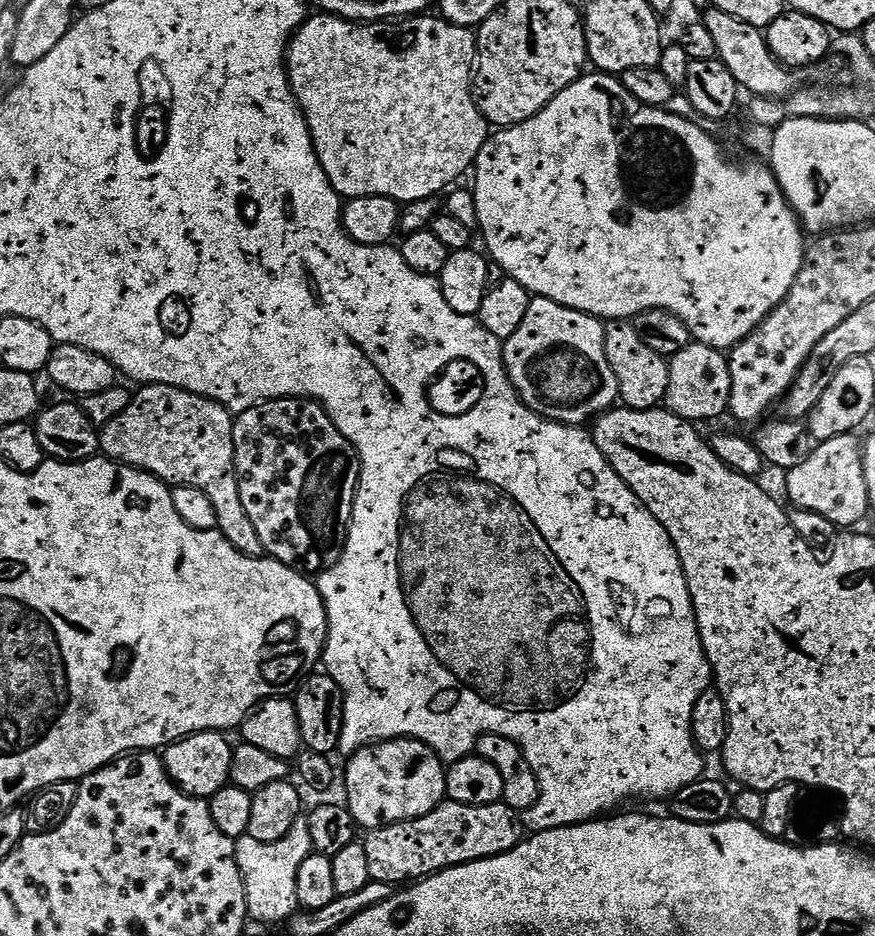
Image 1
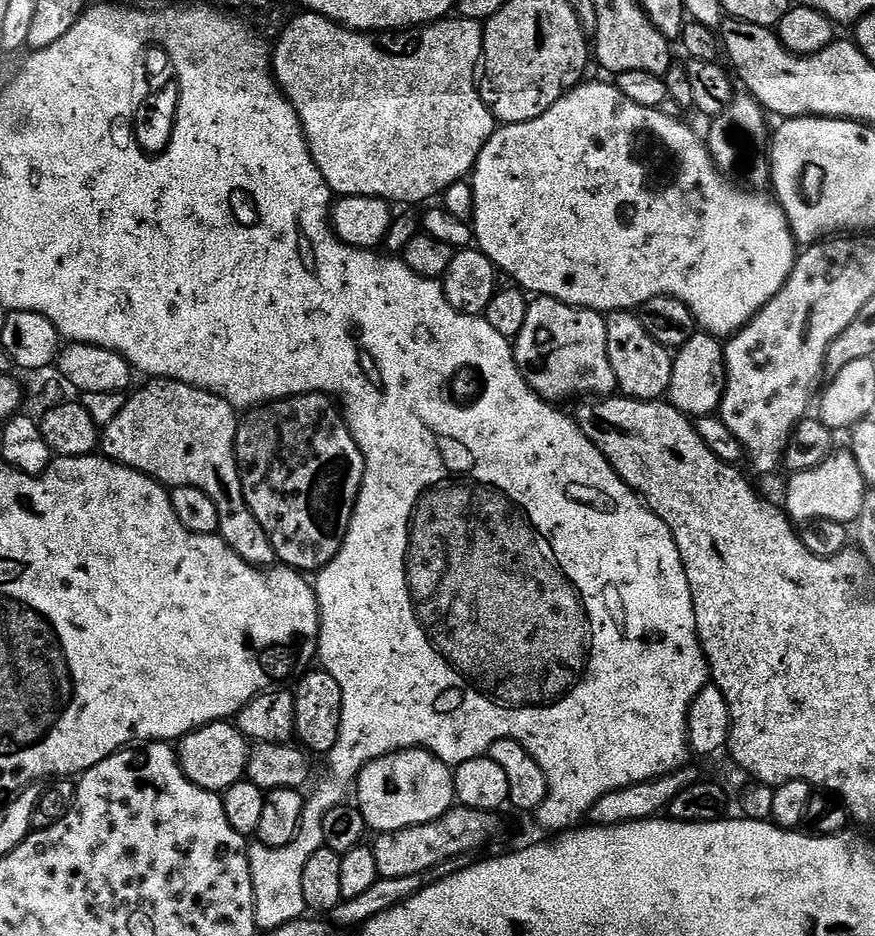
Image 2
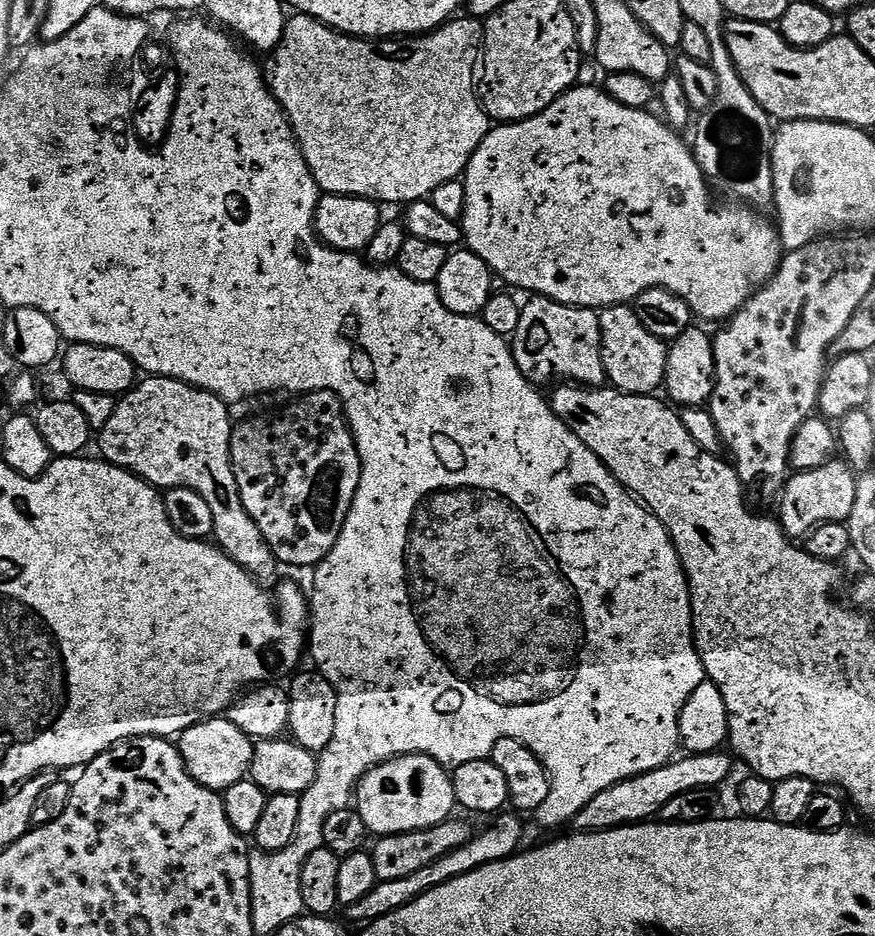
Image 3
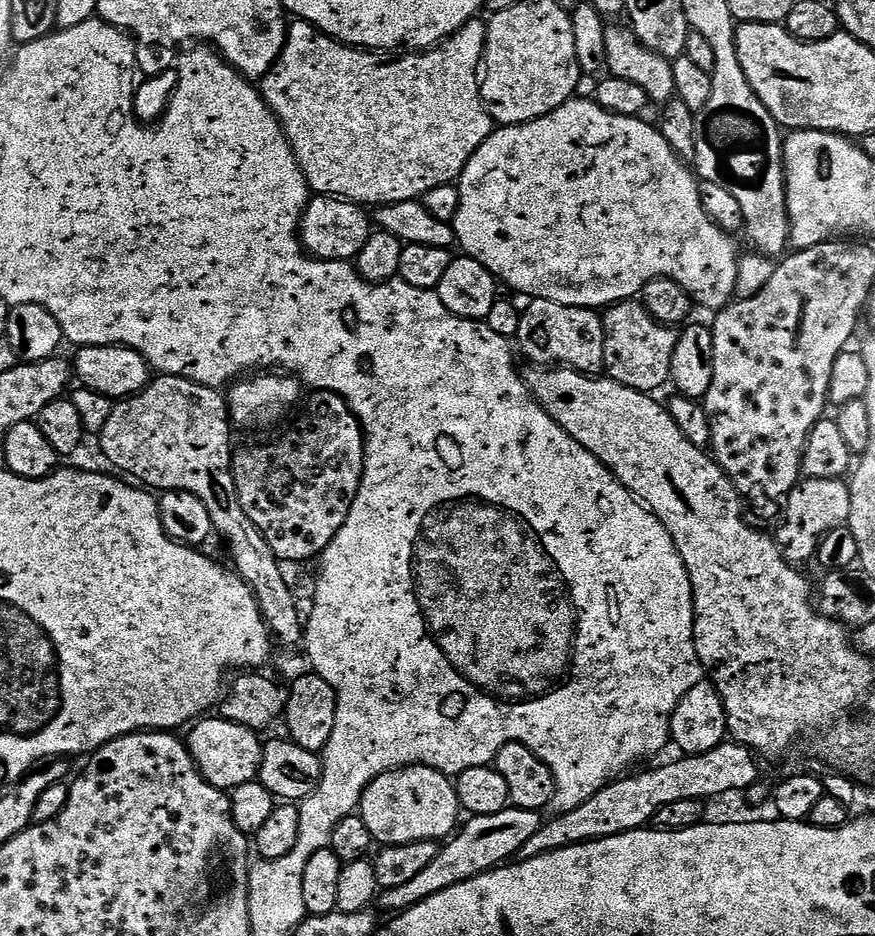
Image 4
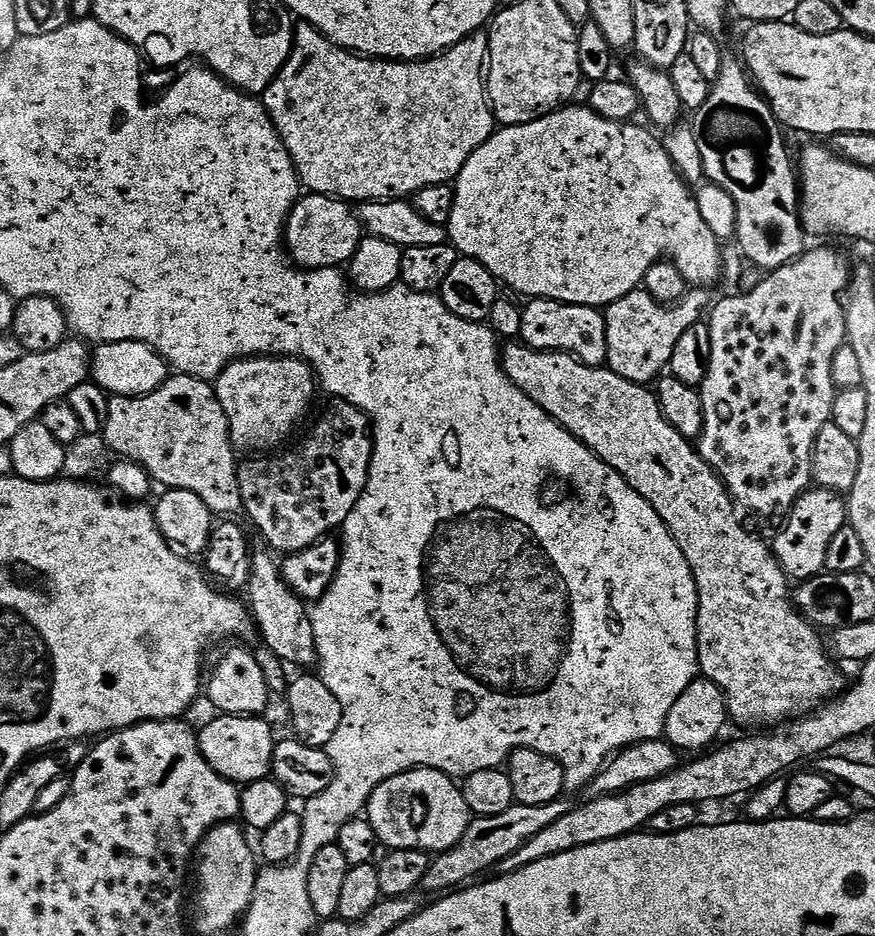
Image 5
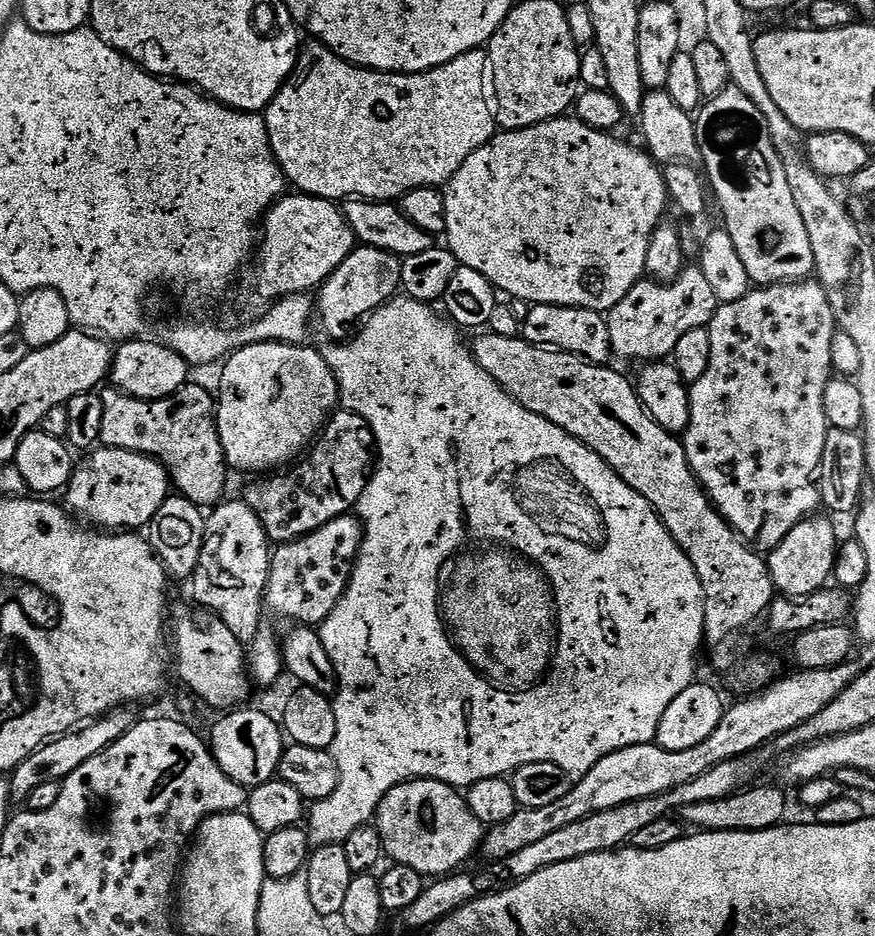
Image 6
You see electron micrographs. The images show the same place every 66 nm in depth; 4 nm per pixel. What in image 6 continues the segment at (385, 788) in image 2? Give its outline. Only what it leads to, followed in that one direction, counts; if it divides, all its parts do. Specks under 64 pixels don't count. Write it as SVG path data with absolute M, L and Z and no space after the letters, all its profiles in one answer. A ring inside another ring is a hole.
M408 780L394 786L382 798L374 823L384 839L384 851L397 864L418 870L425 878L443 878L463 869L473 859L450 846L481 847L485 825L470 810L457 789L440 780Z

